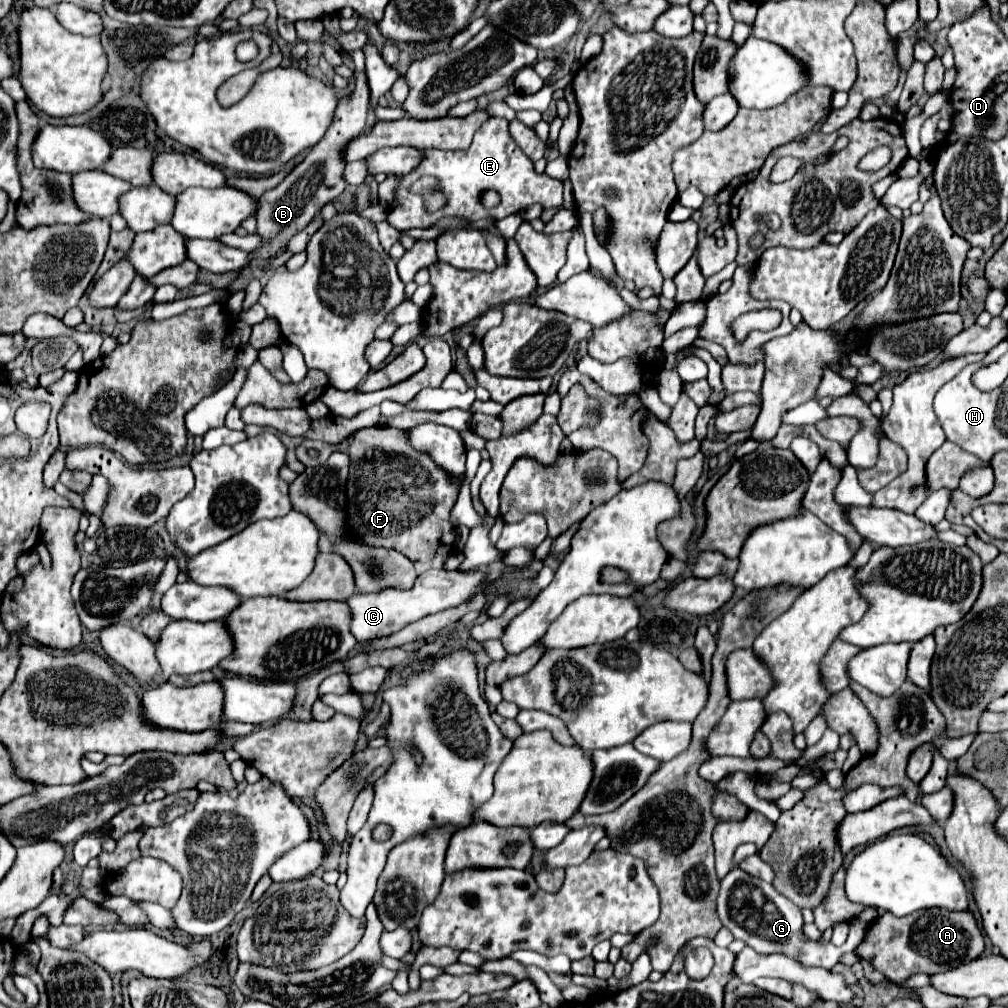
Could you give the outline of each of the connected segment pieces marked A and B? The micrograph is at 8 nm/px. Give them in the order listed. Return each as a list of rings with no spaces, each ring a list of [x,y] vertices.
[[[922,909],[906,917],[894,917],[882,913],[876,917],[866,931],[866,937],[854,949],[854,955],[870,961],[874,969],[884,973],[894,983],[906,981],[914,973],[942,973],[954,969],[966,961],[980,957],[984,951],[984,937],[970,911],[948,911],[948,909]]]
[[[356,73],[356,87],[350,95],[350,99],[340,101],[334,113],[334,121],[330,129],[326,131],[326,137],[304,157],[302,163],[294,167],[294,171],[274,189],[266,191],[258,199],[258,209],[256,209],[256,235],[262,237],[262,247],[250,253],[250,261],[270,261],[270,268],[277,269],[284,266],[286,261],[292,257],[291,251],[282,252],[286,249],[288,241],[302,231],[320,211],[326,203],[334,201],[346,187],[342,179],[342,169],[344,169],[344,159],[342,159],[342,149],[344,145],[354,139],[364,127],[366,127],[366,115],[368,115],[368,101],[370,101],[370,87],[366,87],[366,73]]]

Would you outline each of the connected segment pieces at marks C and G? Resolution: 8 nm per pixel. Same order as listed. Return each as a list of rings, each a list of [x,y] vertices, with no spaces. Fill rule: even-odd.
[[[430,569],[422,575],[418,575],[416,585],[412,589],[382,589],[378,593],[356,593],[350,599],[346,599],[352,621],[350,631],[356,637],[356,641],[372,641],[380,637],[388,637],[400,629],[404,629],[408,623],[414,623],[426,615],[434,615],[446,607],[456,607],[462,601],[468,601],[470,597],[486,591],[486,573],[484,571],[444,571],[444,569]]]
[[[732,869],[724,879],[718,895],[718,915],[724,927],[732,931],[732,935],[744,941],[748,947],[760,953],[782,953],[794,957],[800,965],[806,967],[822,967],[832,969],[848,947],[836,947],[832,943],[816,943],[808,939],[802,931],[804,919],[802,911],[784,895],[780,895],[770,883],[748,875],[742,869]]]

